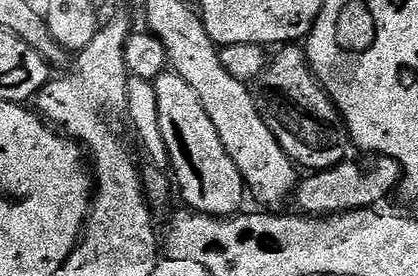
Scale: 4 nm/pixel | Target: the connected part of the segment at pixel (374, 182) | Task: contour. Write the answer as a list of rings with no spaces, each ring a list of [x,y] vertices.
[[[386,157],[376,158],[376,163],[339,163],[336,167],[328,166],[326,169],[316,170],[307,180],[300,182],[297,187],[297,195],[299,191],[299,203],[304,212],[315,215],[323,215],[326,213],[338,213],[342,210],[350,209],[367,209],[375,203],[378,199],[383,199],[391,191],[391,186],[398,184],[401,179],[401,168],[394,159]]]

